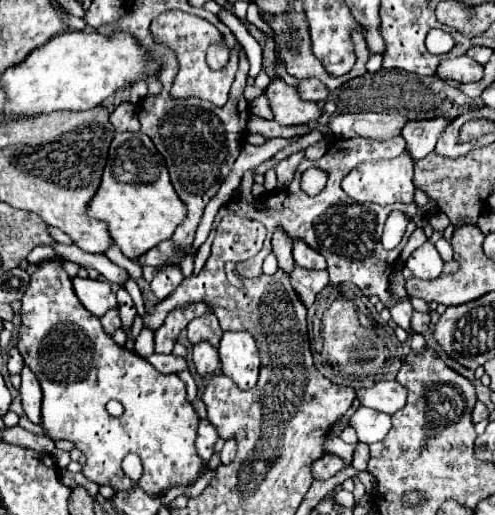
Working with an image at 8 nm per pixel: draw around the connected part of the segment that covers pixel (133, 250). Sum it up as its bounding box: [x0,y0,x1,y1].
[88,131,186,259]

